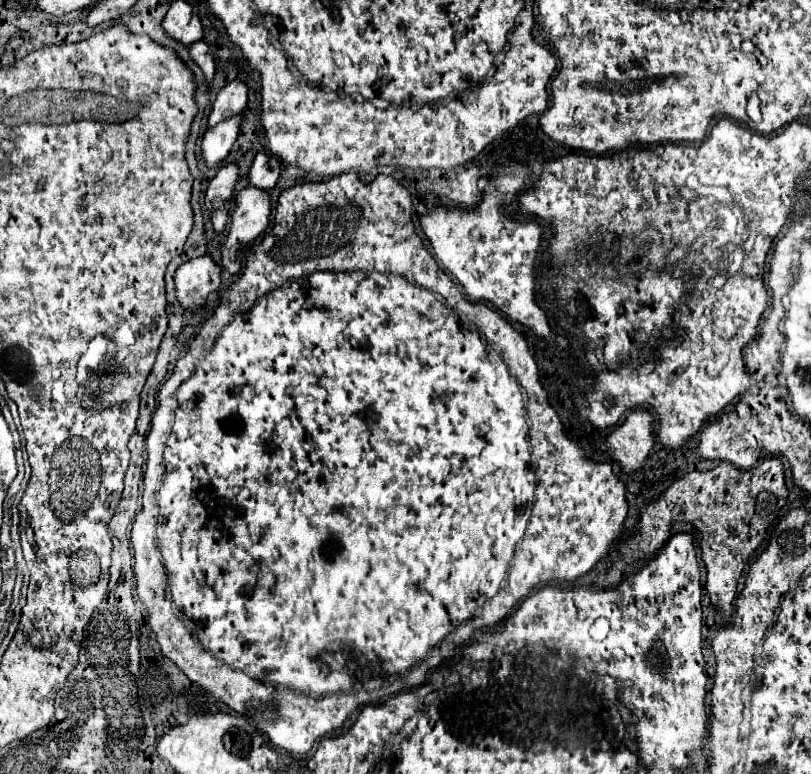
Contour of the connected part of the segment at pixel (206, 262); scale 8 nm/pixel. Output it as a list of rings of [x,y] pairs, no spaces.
[[[209,255],[183,263],[175,275],[175,297],[183,309],[199,309],[221,285],[221,267]]]

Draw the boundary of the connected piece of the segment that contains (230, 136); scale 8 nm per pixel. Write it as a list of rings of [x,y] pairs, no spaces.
[[[241,115],[215,125],[215,129],[205,131],[201,139],[201,161],[205,167],[215,167],[221,161],[225,161],[233,143],[239,137],[239,129],[241,129]]]

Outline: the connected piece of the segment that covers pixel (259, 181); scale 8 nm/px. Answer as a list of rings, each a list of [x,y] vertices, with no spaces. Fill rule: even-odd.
[[[257,153],[253,165],[249,167],[249,173],[247,173],[247,183],[255,189],[261,189],[261,191],[269,191],[271,187],[275,187],[279,179],[279,163],[273,163],[269,159],[267,153]]]

